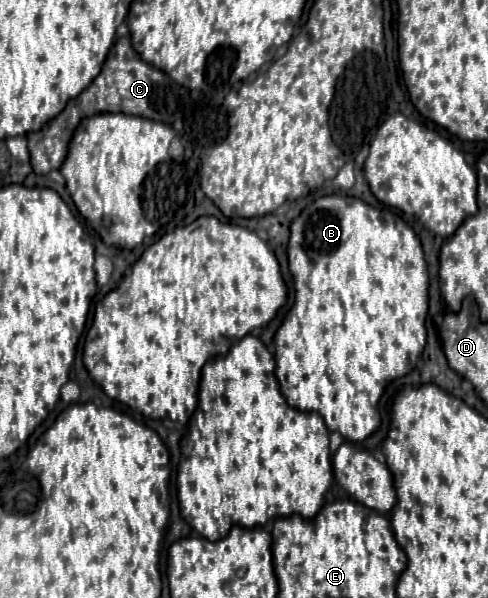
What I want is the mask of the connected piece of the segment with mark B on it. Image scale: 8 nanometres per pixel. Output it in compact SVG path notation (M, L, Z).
M328 194L328 196L316 198L310 204L310 208L306 206L298 214L298 218L292 220L290 240L288 240L288 268L290 268L290 274L294 280L294 304L274 334L274 348L276 348L274 374L278 378L282 396L286 398L286 402L290 406L294 406L302 412L318 412L324 418L328 430L340 432L350 442L362 442L380 426L378 400L384 394L384 386L390 380L396 380L396 378L402 378L404 374L408 374L416 366L416 360L420 358L424 344L426 344L424 320L426 320L426 312L428 312L428 270L426 270L420 240L414 234L414 230L400 216L392 214L390 210L378 210L378 208L372 210L370 204L366 204L354 196Z

